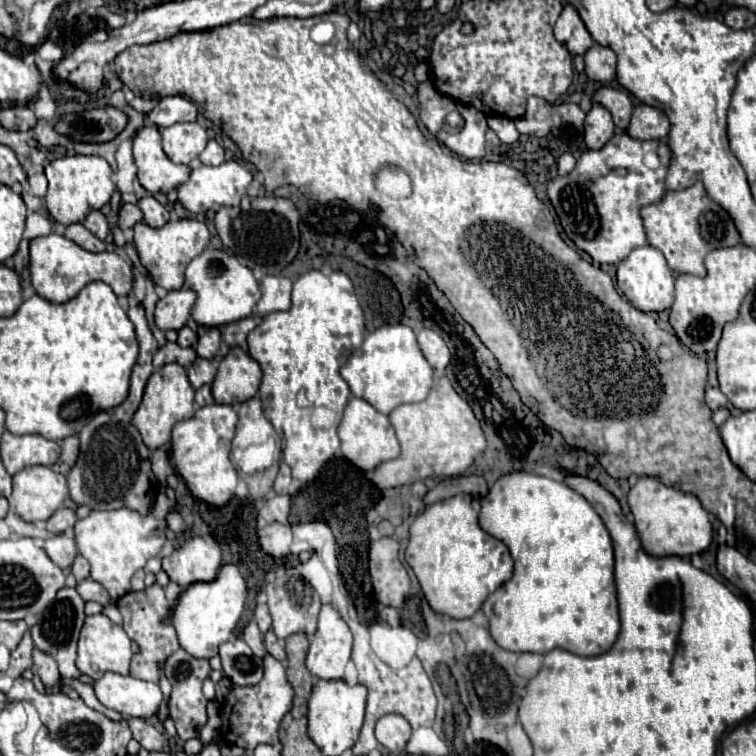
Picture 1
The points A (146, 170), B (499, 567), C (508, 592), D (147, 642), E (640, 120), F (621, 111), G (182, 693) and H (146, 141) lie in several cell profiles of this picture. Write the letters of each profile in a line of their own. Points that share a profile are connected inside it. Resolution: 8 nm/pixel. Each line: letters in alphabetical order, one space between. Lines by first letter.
A H
B
C
D
E
F
G

